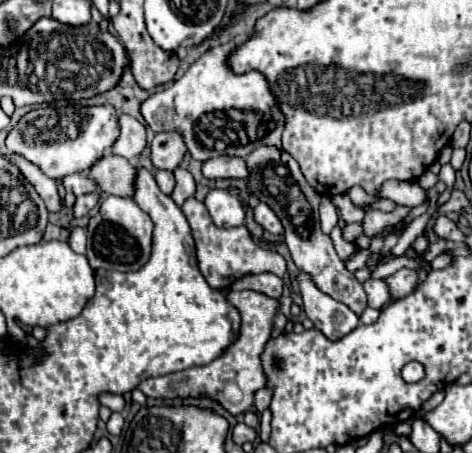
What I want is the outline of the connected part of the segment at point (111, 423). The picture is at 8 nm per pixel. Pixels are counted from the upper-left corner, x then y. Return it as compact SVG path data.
M112 413L110 419L106 421L106 427L108 427L108 433L112 435L120 435L125 424L125 420L120 413Z

